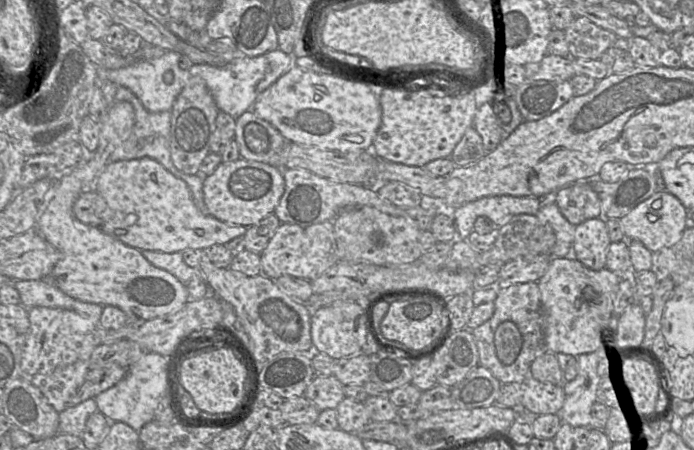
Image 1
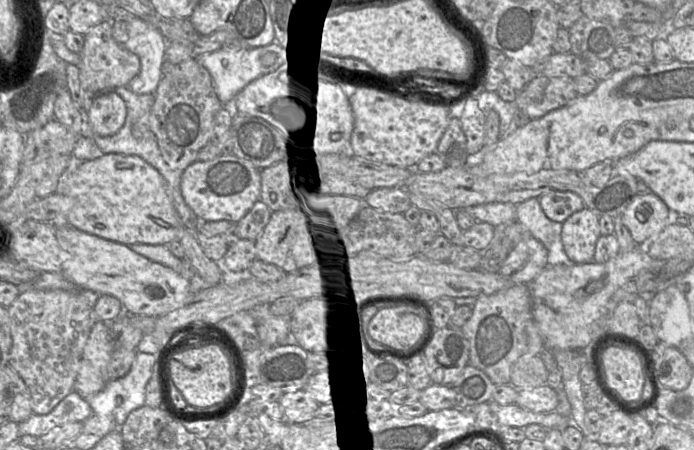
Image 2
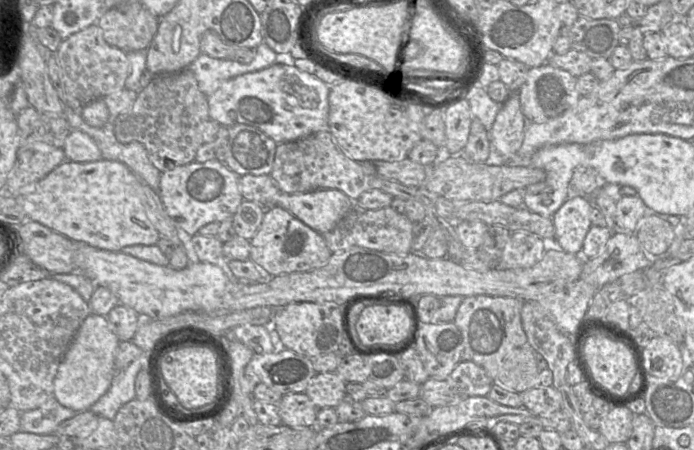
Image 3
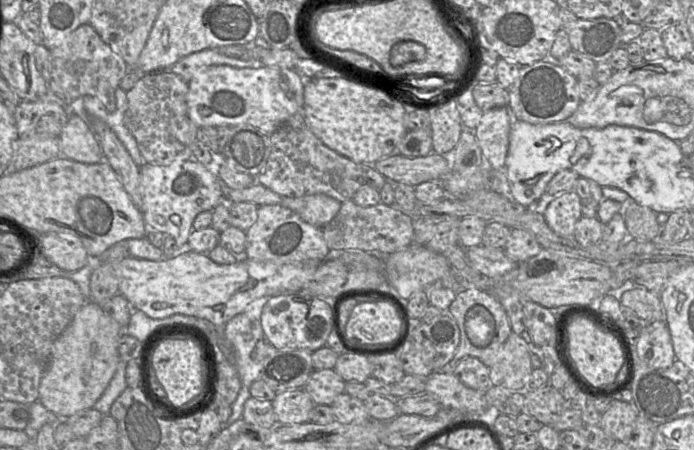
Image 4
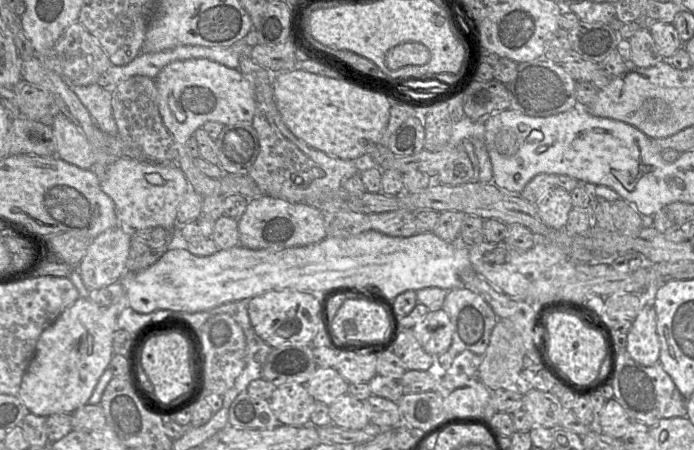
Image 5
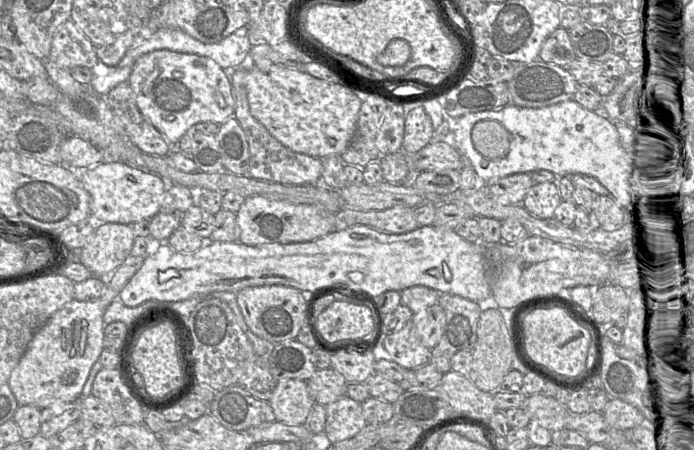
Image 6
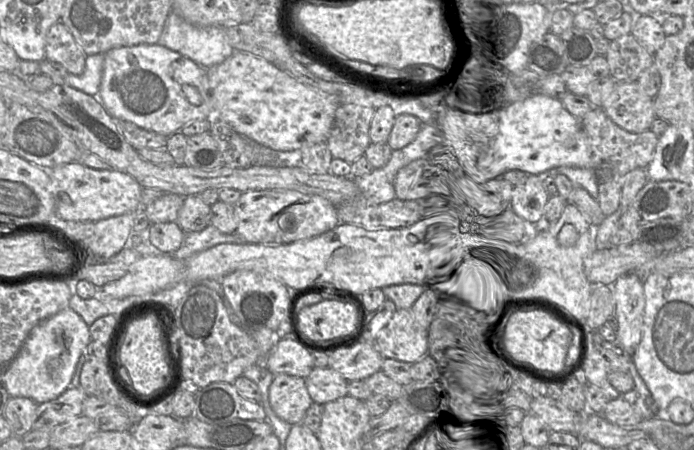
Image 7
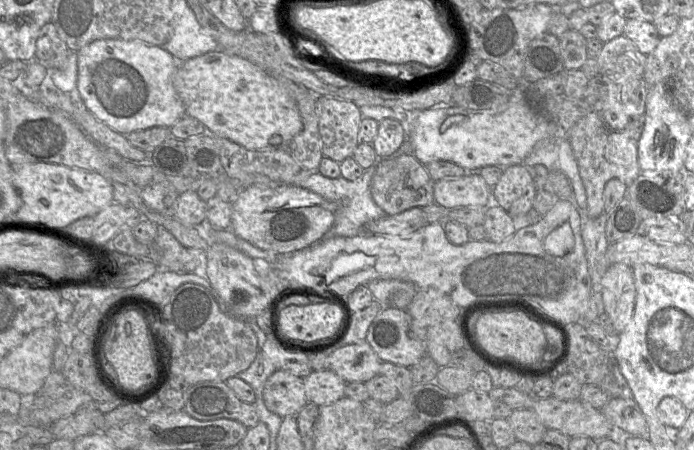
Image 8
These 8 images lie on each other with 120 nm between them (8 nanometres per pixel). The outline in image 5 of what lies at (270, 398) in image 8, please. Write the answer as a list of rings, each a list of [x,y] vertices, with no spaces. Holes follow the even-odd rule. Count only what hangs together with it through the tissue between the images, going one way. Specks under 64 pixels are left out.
[[[289,383],[276,387],[269,403],[279,424],[301,427],[310,424],[316,401],[305,385]]]

